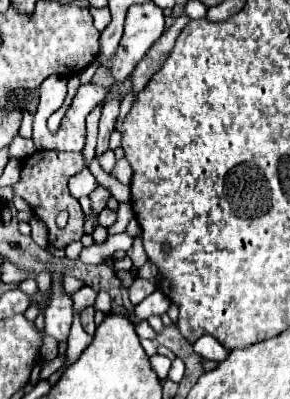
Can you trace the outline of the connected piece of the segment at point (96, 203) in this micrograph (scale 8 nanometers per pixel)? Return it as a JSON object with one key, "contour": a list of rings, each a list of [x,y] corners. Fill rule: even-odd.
{"contour":[[[99,186],[97,190],[93,190],[93,192],[89,194],[89,198],[91,198],[91,214],[93,214],[93,216],[97,216],[97,214],[105,208],[109,196],[111,196],[109,190],[105,190],[103,186]]]}

